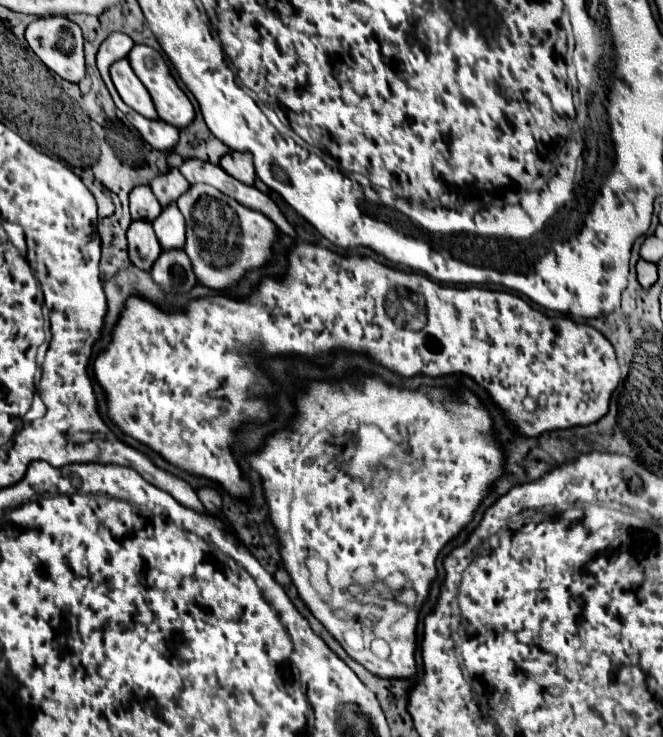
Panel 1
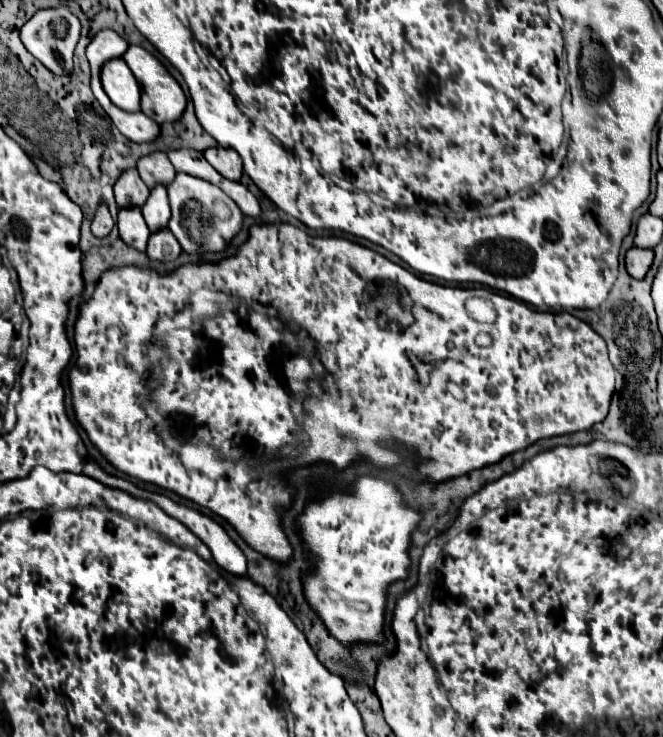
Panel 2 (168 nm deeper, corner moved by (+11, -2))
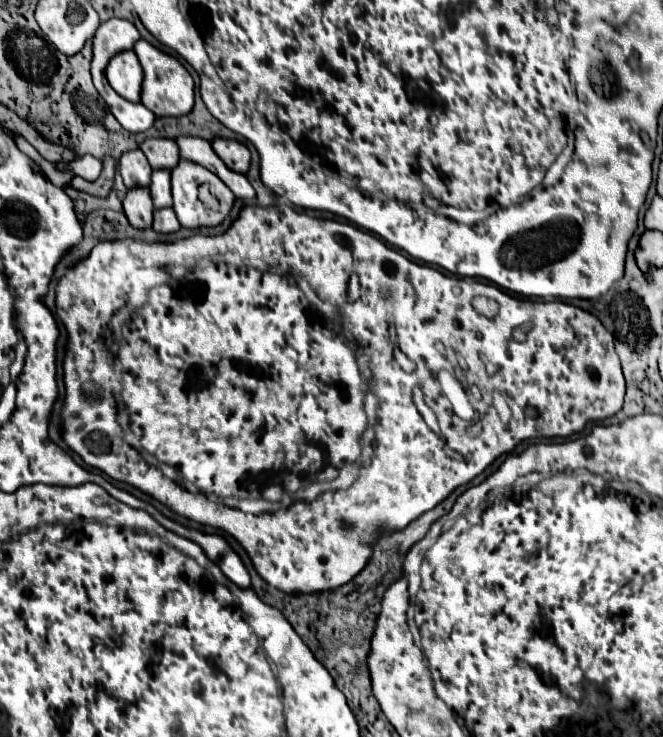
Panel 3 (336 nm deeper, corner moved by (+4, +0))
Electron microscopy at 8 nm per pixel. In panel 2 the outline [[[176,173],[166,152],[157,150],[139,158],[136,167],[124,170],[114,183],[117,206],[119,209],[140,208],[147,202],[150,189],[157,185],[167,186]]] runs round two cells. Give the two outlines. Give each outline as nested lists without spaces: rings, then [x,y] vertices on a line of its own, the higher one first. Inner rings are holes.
[[[161,150],[154,151],[146,157],[139,158],[136,167],[145,186],[149,189],[157,185],[167,186],[176,177],[176,169],[169,162],[166,152]]]
[[[127,168],[113,186],[115,201],[119,209],[140,208],[147,202],[150,189],[145,186],[137,168]]]

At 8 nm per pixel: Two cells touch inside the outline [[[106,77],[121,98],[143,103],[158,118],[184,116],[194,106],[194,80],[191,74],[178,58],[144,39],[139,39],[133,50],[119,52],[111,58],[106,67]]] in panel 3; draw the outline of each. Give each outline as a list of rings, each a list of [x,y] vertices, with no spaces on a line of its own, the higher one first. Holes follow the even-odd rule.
[[[139,39],[133,50],[144,72],[140,103],[158,118],[184,116],[191,112],[194,106],[194,80],[180,60],[144,39]]]
[[[134,50],[119,52],[111,58],[106,67],[106,77],[121,98],[140,103],[144,72]]]

